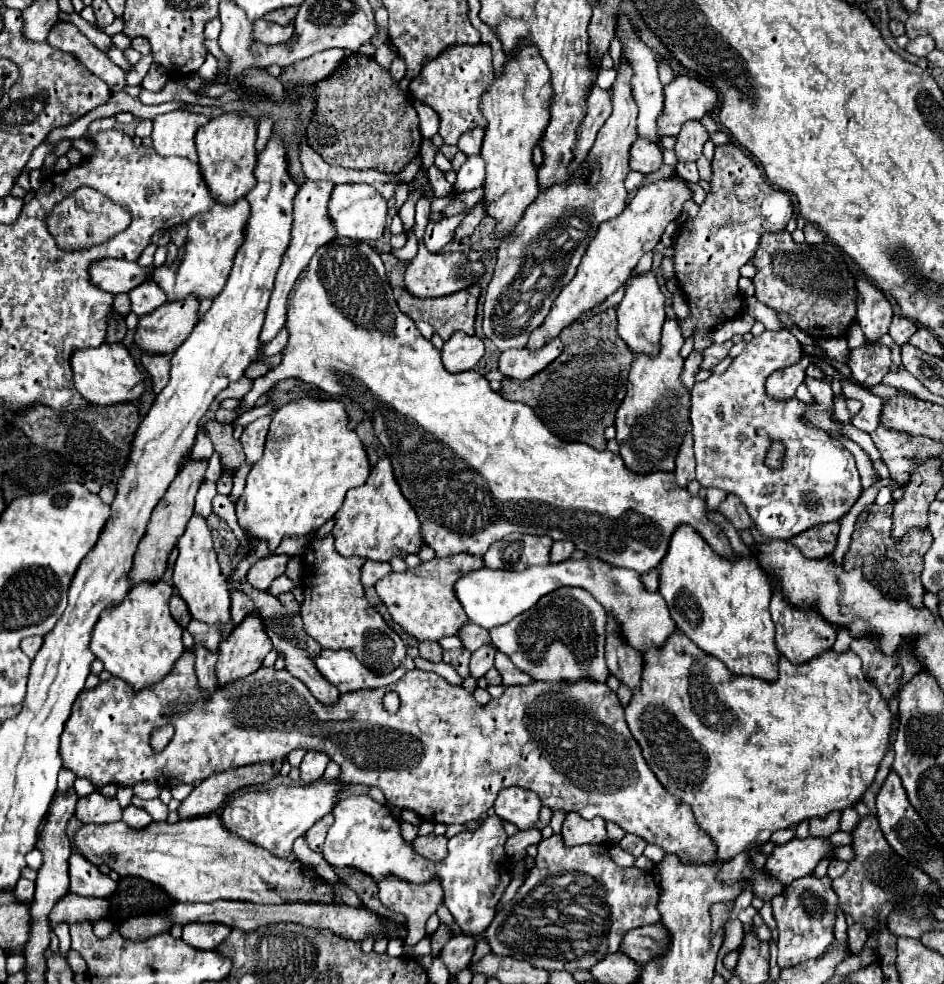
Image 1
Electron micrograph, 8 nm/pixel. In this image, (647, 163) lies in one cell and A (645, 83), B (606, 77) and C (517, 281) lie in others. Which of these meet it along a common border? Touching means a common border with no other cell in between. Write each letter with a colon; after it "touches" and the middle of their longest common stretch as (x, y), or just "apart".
A: touches (646, 138)
B: apart
C: touches (629, 153)

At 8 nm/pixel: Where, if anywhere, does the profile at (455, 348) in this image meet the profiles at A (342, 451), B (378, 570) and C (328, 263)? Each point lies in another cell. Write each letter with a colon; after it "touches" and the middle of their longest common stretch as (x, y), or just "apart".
A: apart
B: apart
C: touches (450, 371)

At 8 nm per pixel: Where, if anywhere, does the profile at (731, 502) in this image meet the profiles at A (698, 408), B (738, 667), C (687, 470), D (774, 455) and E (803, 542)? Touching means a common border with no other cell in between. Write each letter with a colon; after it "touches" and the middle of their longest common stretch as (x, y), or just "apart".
A: touches (743, 505)
B: touches (728, 520)
C: apart
D: apart
E: apart

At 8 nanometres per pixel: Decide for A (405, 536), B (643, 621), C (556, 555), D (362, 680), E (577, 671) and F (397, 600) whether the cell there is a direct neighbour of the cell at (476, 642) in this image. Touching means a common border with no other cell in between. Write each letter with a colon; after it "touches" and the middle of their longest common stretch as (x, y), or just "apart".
A: apart
B: touches (478, 625)
C: apart
D: apart
E: touches (490, 637)
F: touches (460, 628)

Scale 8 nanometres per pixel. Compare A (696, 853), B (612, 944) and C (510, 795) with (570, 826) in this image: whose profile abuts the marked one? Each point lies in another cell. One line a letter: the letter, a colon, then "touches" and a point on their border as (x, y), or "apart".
A: touches (587, 819)
B: touches (579, 844)
C: apart

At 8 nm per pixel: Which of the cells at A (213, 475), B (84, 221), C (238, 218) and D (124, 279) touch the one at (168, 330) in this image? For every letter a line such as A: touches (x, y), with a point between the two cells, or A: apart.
A: apart
B: apart
C: touches (185, 297)
D: apart

